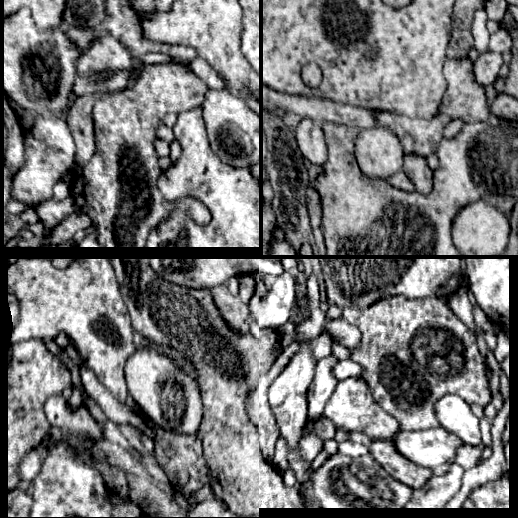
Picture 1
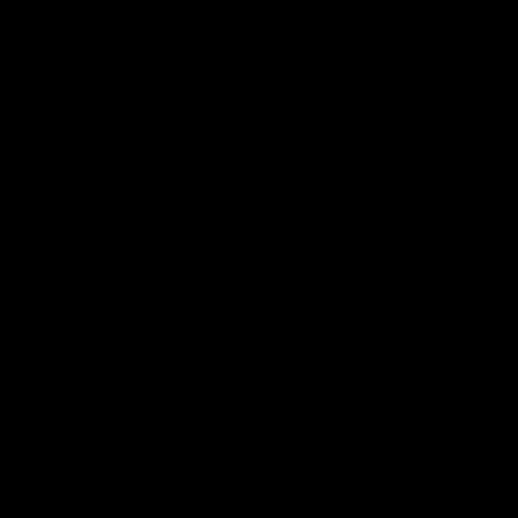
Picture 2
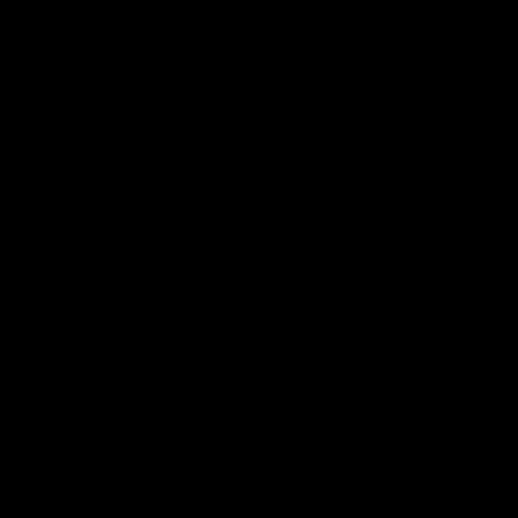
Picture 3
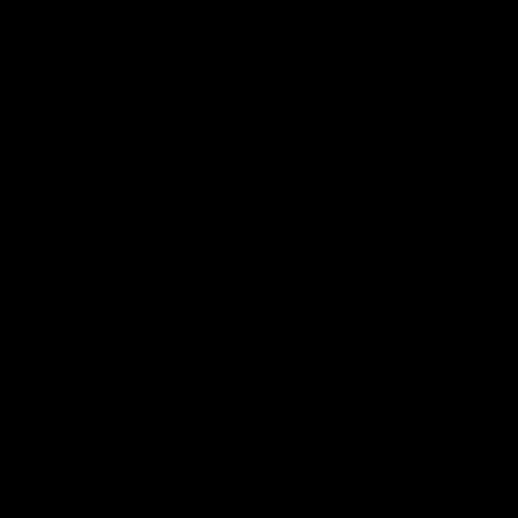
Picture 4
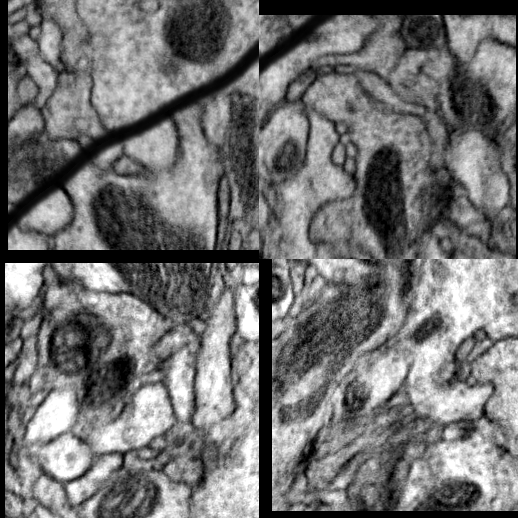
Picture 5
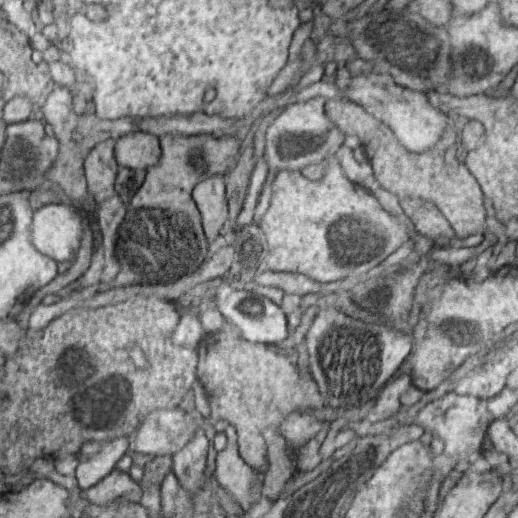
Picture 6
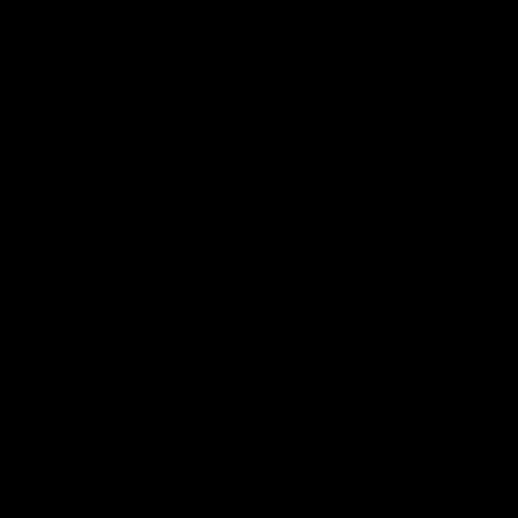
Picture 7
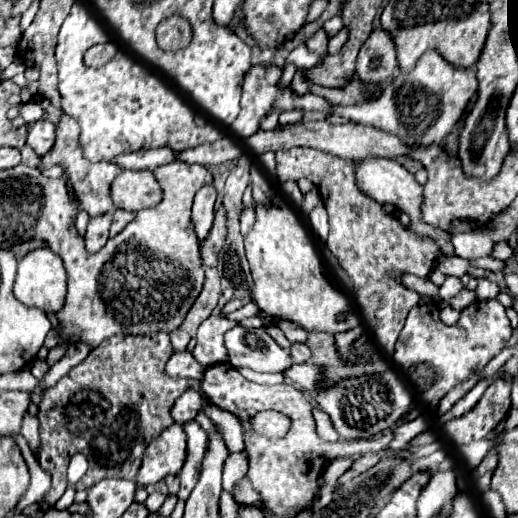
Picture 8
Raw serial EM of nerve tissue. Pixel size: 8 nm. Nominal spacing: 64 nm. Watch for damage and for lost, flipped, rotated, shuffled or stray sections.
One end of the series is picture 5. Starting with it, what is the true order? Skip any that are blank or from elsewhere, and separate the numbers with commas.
5, 1, 8, 6

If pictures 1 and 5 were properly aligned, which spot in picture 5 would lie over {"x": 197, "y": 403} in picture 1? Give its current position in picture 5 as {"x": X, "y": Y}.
{"x": 331, "y": 389}

